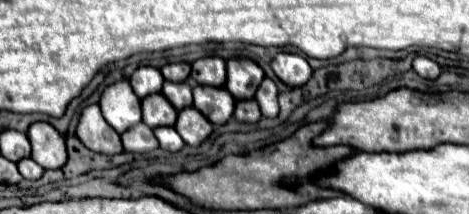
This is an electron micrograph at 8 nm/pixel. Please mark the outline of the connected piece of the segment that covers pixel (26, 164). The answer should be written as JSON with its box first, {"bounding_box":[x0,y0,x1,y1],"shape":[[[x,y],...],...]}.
{"bounding_box":[17,159,43,179],"shape":[[[21,159],[17,163],[19,167],[19,173],[25,177],[25,179],[39,179],[43,175],[43,167],[37,165],[33,159]]]}

